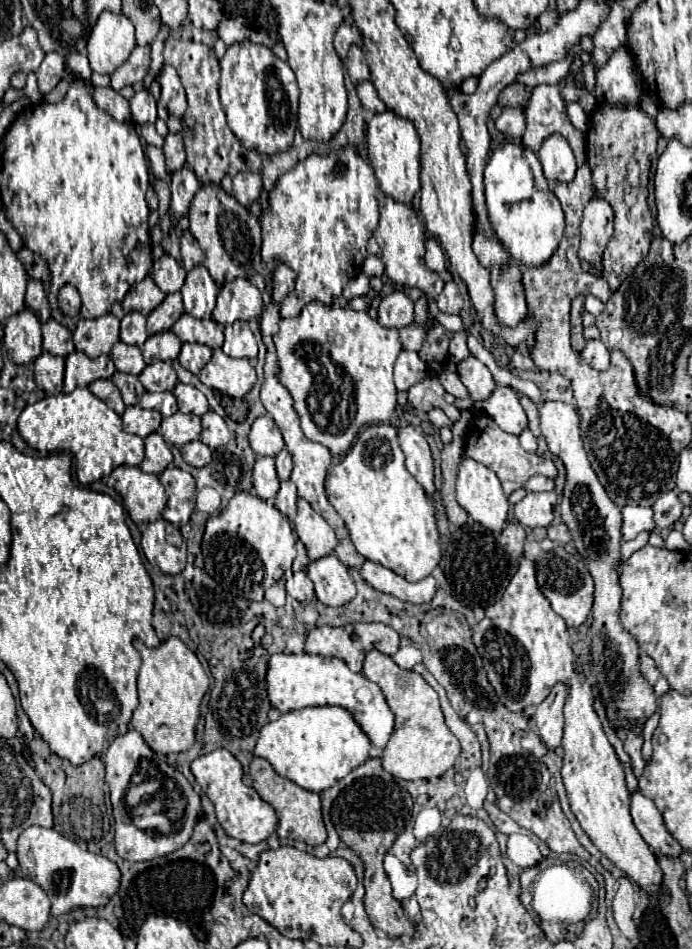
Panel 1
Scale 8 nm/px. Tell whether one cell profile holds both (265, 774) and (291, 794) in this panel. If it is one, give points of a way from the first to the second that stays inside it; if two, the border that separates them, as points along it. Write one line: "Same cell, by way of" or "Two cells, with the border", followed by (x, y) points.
Same cell, by way of (284, 795)

